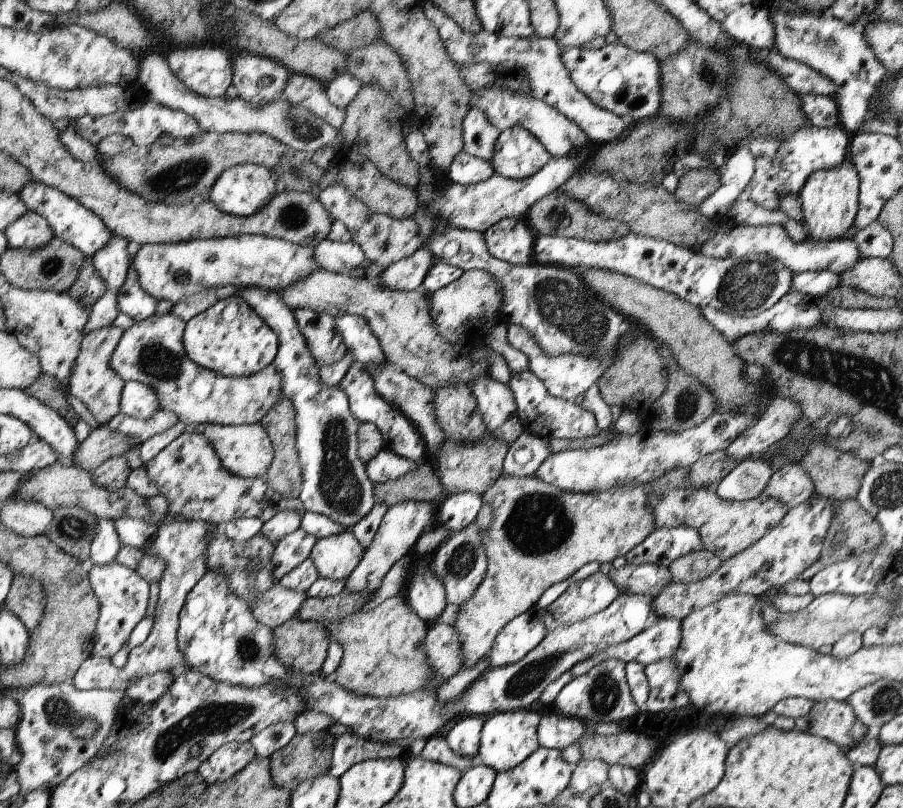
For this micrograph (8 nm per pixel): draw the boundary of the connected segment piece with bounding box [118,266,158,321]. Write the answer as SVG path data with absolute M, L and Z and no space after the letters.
M130 266L128 278L118 294L118 306L120 312L142 321L155 315L158 301L140 286L135 270L134 266Z

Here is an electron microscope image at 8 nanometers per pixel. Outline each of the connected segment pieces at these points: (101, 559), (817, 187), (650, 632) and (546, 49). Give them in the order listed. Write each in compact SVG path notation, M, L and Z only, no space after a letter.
M107 519L98 520L88 563L94 565L112 563L121 546L113 522Z
M847 157L832 169L819 169L810 174L799 191L804 226L809 238L816 241L832 241L851 235L852 226L859 208L859 177L855 165Z
M664 617L663 619L656 621L655 624L651 625L648 629L645 629L643 632L636 634L627 642L622 642L621 644L610 646L608 649L602 650L599 654L596 653L592 657L589 657L587 660L576 664L570 671L566 672L564 675L561 675L556 681L553 681L542 692L539 700L545 705L554 706L554 700L558 697L560 690L562 690L566 684L569 684L574 678L589 672L595 665L598 665L600 662L609 659L619 659L625 664L635 661L646 667L647 665L650 665L651 663L657 662L661 659L672 659L675 656L677 649L680 647L680 644L680 622L677 619L668 619L667 617Z
M488 33L486 48L490 58L480 58L480 63L487 63L492 67L502 66L503 69L517 68L526 71L529 79L531 96L538 98L546 105L558 110L582 130L594 146L601 146L613 142L629 130L628 124L620 116L611 111L596 107L572 83L570 74L566 71L561 60L561 52L555 40L547 37L504 37L503 35Z

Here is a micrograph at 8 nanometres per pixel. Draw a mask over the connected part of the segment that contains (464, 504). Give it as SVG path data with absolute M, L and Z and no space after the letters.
M465 491L448 496L437 505L438 518L452 534L467 528L477 518L482 507L480 495Z

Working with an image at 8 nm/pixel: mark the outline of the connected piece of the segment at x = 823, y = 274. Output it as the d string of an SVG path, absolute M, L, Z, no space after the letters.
M805 271L793 276L792 290L801 294L822 298L830 290L840 286L838 273L831 271Z

